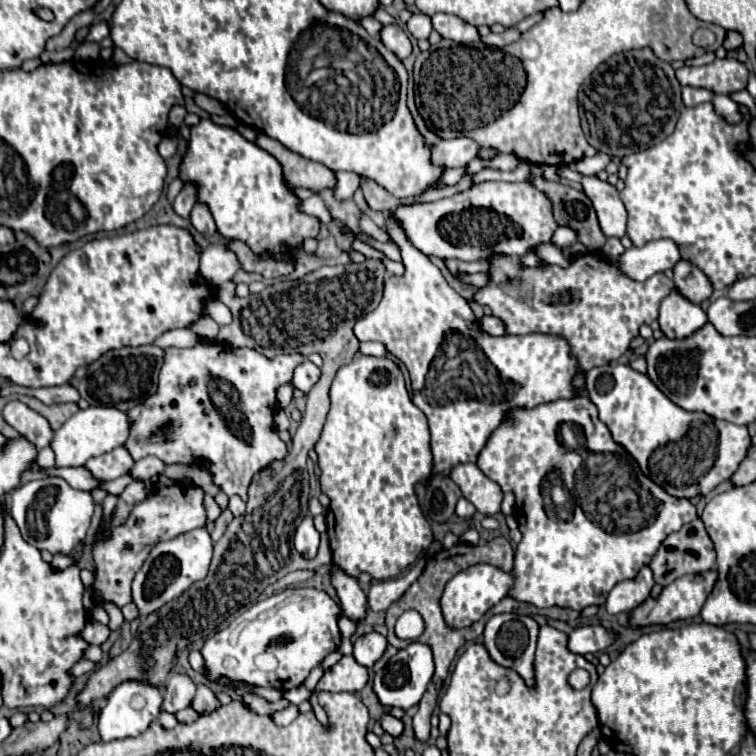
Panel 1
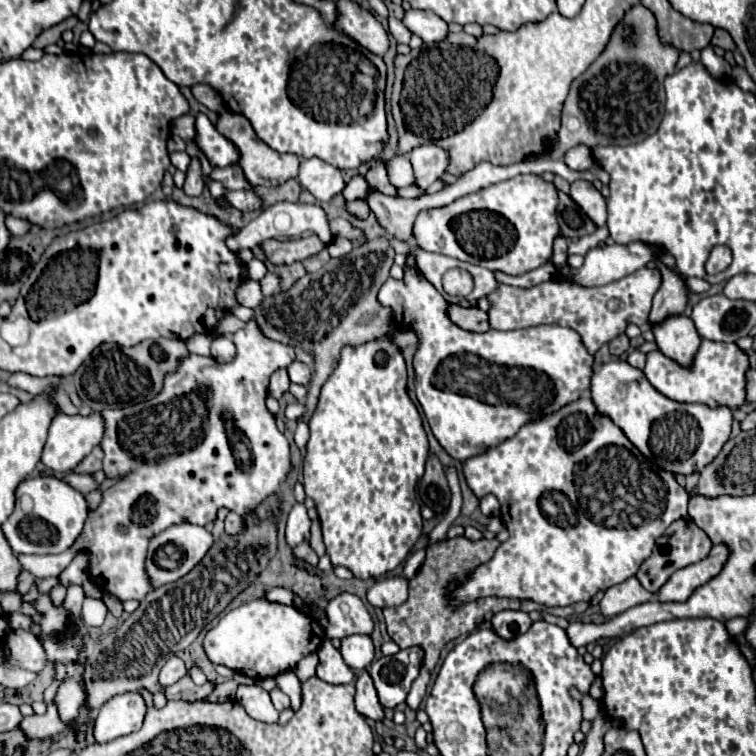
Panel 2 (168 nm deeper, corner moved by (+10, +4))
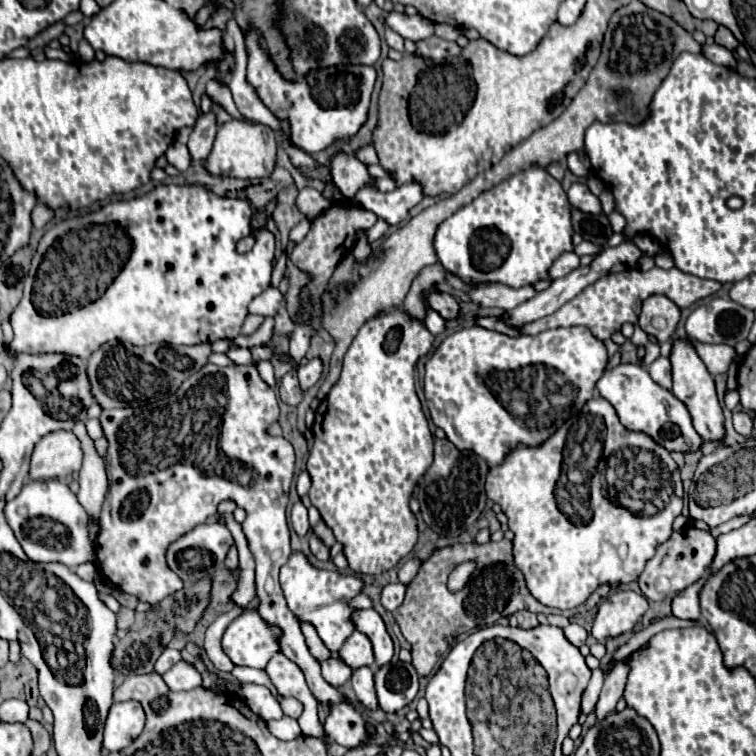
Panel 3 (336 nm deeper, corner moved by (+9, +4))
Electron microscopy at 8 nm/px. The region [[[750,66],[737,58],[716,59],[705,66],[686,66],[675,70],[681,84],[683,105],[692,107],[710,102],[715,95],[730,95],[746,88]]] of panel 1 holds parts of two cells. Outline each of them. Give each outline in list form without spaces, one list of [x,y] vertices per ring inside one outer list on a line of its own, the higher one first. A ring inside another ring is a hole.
[[[737,58],[716,59],[705,66],[686,66],[675,70],[681,86],[709,88],[715,95],[730,95],[746,88],[750,66]]]
[[[681,86],[681,95],[683,105],[685,107],[692,107],[703,102],[710,102],[714,99],[715,94],[709,88],[700,88],[695,86]]]

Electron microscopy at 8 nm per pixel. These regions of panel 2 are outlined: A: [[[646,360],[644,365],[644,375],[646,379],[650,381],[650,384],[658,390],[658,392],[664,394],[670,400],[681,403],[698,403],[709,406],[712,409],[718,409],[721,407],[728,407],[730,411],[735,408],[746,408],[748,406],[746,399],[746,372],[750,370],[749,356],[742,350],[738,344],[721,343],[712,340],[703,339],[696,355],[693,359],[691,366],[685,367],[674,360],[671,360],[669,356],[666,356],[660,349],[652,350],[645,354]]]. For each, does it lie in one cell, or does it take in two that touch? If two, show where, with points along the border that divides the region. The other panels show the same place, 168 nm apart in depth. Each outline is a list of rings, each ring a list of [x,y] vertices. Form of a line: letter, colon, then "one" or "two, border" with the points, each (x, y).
A: one

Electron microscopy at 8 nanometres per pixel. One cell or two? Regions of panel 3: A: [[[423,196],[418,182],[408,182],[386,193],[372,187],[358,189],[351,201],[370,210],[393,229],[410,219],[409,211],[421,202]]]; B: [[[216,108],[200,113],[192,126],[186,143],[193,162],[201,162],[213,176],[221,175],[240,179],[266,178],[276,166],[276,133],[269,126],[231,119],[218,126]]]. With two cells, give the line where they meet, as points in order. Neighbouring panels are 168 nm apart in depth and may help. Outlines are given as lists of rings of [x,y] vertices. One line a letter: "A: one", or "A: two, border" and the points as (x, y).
A: one
B: two, border (218, 126), (211, 148), (200, 161)

